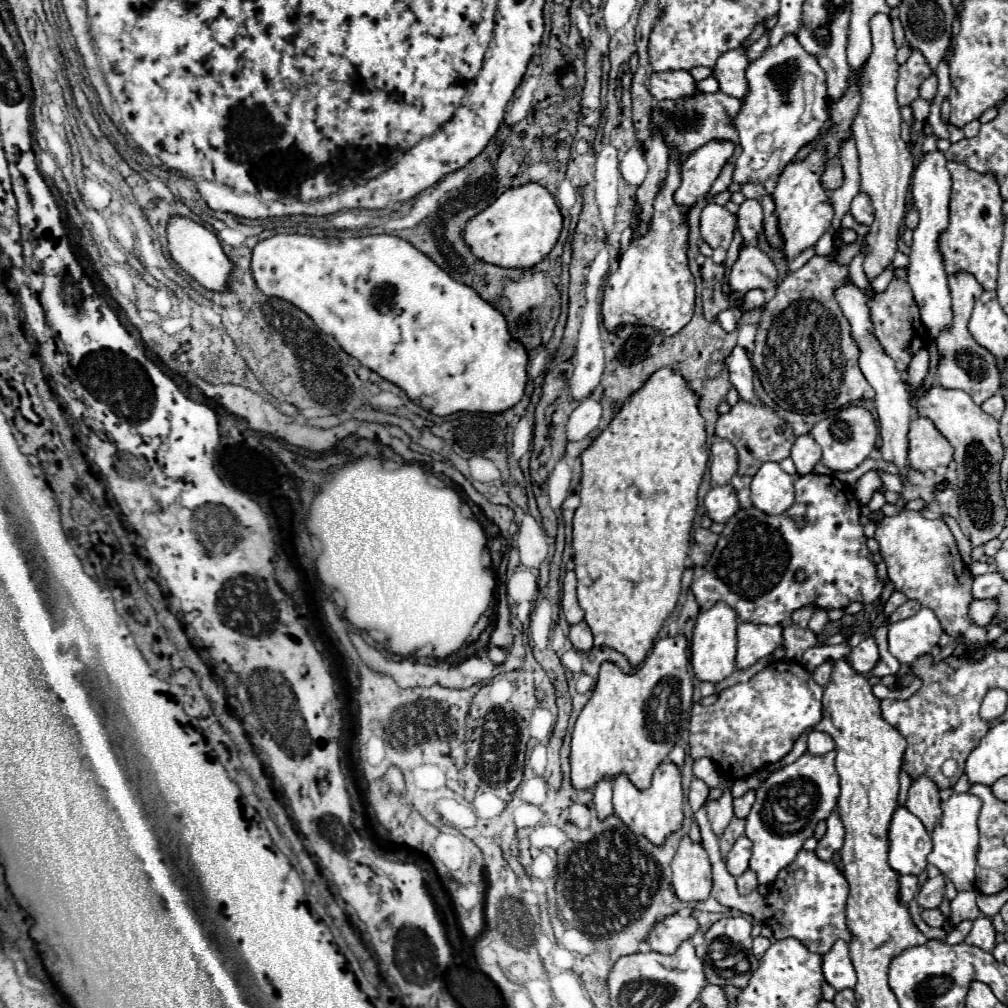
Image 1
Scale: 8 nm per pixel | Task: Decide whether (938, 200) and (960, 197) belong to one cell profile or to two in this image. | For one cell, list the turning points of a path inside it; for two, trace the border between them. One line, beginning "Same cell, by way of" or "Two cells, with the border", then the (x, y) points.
Two cells, with the border (947, 160), (947, 168), (952, 182), (949, 200), (949, 223), (948, 227), (938, 237), (938, 247), (940, 255), (944, 259), (944, 269), (947, 275)

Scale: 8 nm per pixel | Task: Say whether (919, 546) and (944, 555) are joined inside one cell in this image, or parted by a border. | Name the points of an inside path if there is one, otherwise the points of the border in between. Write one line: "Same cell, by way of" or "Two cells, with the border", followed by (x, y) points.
Same cell, by way of (919, 554)

